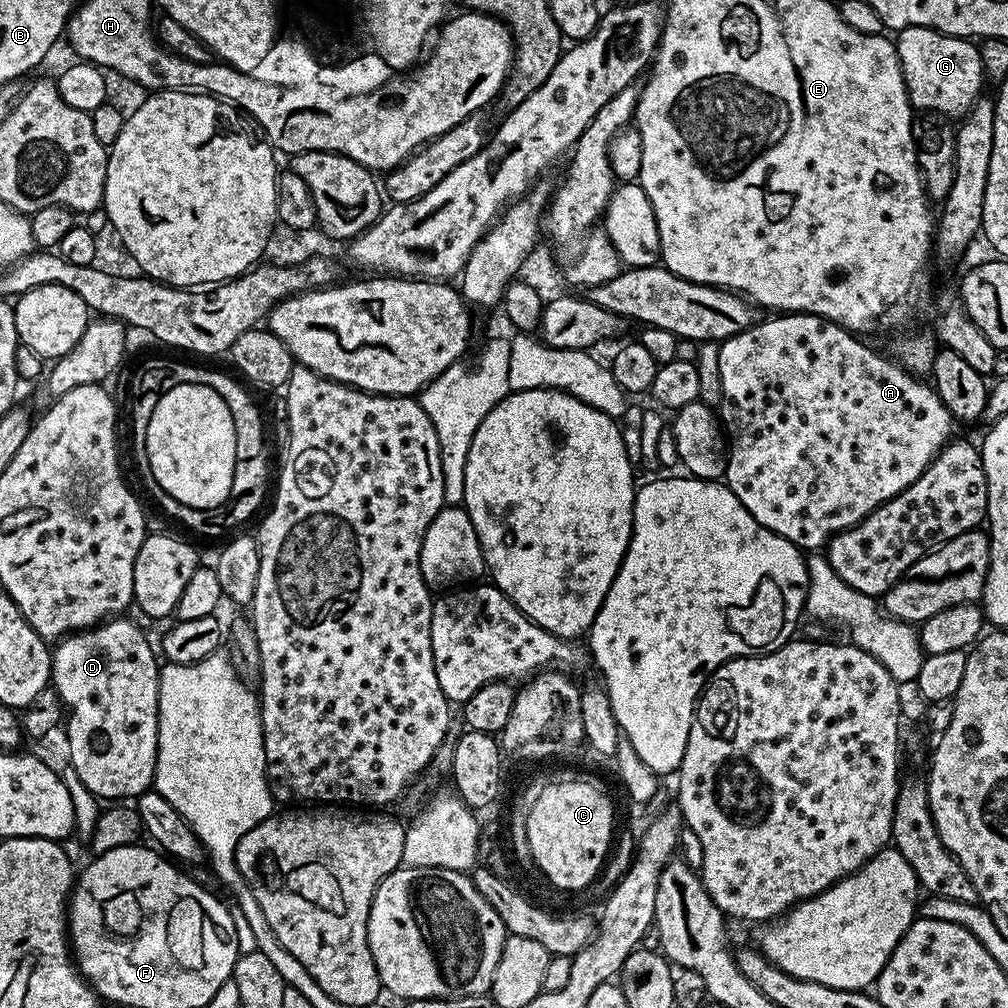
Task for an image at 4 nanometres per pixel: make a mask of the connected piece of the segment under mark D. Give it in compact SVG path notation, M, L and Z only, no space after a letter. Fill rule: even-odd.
M112 618L112 619L109 619L109 620L108 620L108 621L107 621L107 622L105 622L105 623L102 623L102 624L98 624L98 625L96 625L96 627L94 627L94 628L90 628L90 629L87 629L87 630L85 630L85 631L83 631L83 632L77 632L77 633L75 633L75 634L73 634L73 635L71 635L71 636L66 636L66 637L64 637L64 639L63 639L63 640L61 640L61 641L59 641L59 643L57 643L57 644L56 644L56 645L55 645L55 648L54 648L54 651L53 651L53 652L52 652L52 678L51 678L51 681L50 681L50 684L51 684L51 687L53 687L53 688L55 688L55 690L56 690L56 693L57 693L57 694L58 694L58 695L60 695L60 700L61 700L61 702L62 702L62 703L63 703L63 704L64 704L64 707L65 707L65 709L66 709L66 728L67 728L67 724L68 724L68 756L69 756L69 758L70 758L70 759L72 759L72 768L73 768L73 770L74 770L74 771L76 771L76 776L77 776L77 778L78 778L78 779L80 779L80 780L81 780L81 782L82 782L82 783L84 783L84 788L85 788L85 790L86 790L86 791L88 791L88 792L93 792L93 794L94 794L94 795L96 795L96 796L101 796L101 798L102 798L102 799L104 799L104 800L108 800L108 801L106 801L106 802L123 802L123 801L122 801L122 800L124 800L124 799L126 799L126 798L127 798L127 796L129 796L129 798L135 798L135 797L137 797L137 796L141 796L141 794L143 794L143 792L147 792L147 791L149 791L149 789L151 789L151 788L152 788L152 787L153 787L153 784L154 784L154 781L155 781L155 778L156 778L156 727L157 727L157 726L158 726L158 722L159 722L159 721L160 721L160 718L159 718L159 715L158 715L158 713L157 713L157 711L156 711L156 697L157 697L157 696L159 696L159 695L160 695L160 668L159 668L159 667L158 667L158 663L157 663L157 664L156 664L156 656L155 656L155 654L154 654L154 653L152 653L152 648L151 648L151 646L150 646L150 645L148 645L148 640L147 640L147 638L146 638L146 637L144 637L144 632L143 632L143 630L142 630L142 629L140 629L140 628L139 628L139 626L138 626L138 625L136 625L136 624L131 624L131 622L130 622L130 621L128 621L128 620L124 620L124 619L128 619L128 618ZM122 737L123 737L123 739L124 739L124 740L125 740L125 741L127 741L127 744L126 744L126 752L127 752L127 755L125 755L125 756L123 756L123 755L121 755L121 756L108 756L108 740L122 740Z

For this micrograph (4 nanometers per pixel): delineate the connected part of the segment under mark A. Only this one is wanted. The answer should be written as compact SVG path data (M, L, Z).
M776 314L773 317L773 320L761 319L752 327L719 341L718 369L722 392L718 419L726 433L728 450L728 469L724 471L723 479L738 498L738 502L742 502L742 506L746 506L746 510L762 526L786 538L801 550L823 549L837 532L853 528L859 520L865 520L878 505L894 498L920 477L922 469L928 468L932 459L953 439L954 417L940 401L940 395L931 383L923 384L919 375L908 372L895 359L887 355L884 357L882 353L867 348L860 341L863 339L859 335L849 332L842 325L825 320L822 316L807 314Z

